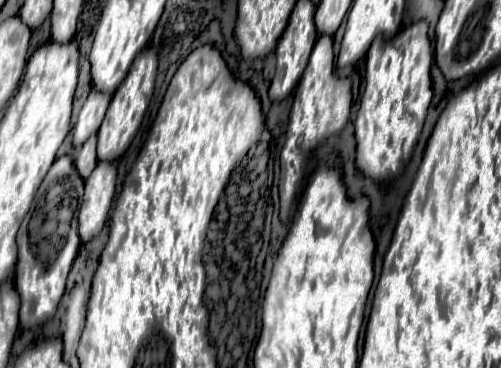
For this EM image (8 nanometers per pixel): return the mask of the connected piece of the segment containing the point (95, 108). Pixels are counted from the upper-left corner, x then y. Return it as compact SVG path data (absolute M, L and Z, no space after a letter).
M95 87L91 89L83 109L79 111L79 117L77 117L77 123L73 127L73 145L79 149L83 145L83 141L91 135L91 133L97 133L101 121L103 121L103 115L107 111L107 105L111 101L111 95L107 93L99 93Z

